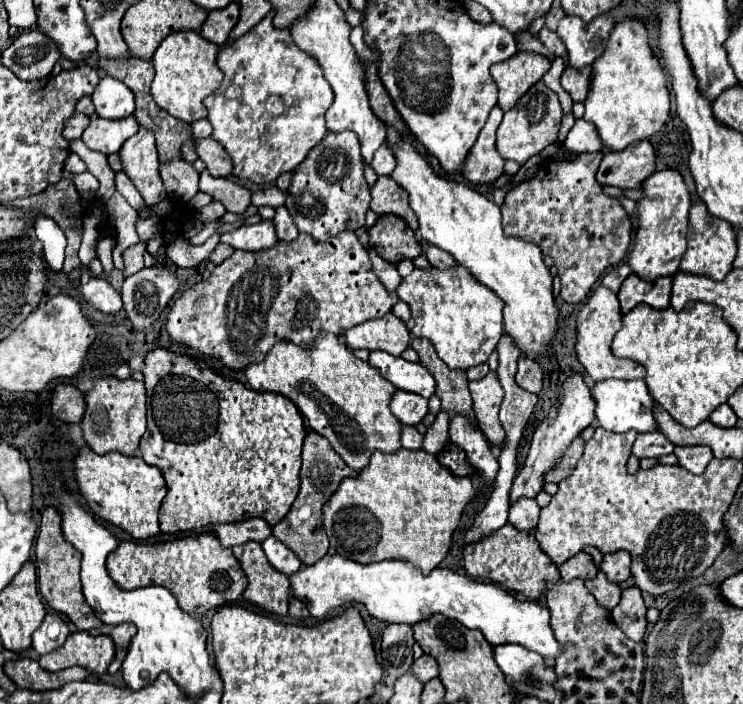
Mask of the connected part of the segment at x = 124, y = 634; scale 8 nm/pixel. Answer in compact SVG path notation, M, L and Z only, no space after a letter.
M117 624L117 626L101 626L101 628L93 628L89 630L91 634L109 634L113 640L115 640L115 646L117 646L117 656L111 664L109 670L117 670L121 660L123 660L123 654L127 652L127 646L129 646L129 640L133 638L133 632L135 632L135 626L133 624Z

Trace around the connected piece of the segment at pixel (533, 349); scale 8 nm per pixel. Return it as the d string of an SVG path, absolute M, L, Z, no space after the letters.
M403 138L403 146L393 146L393 152L397 166L389 176L409 192L409 204L419 218L421 238L449 252L457 264L467 266L481 284L505 302L505 334L515 342L521 354L533 360L547 354L559 334L559 306L541 250L531 242L505 236L499 206L489 196L465 184L439 178L407 138Z

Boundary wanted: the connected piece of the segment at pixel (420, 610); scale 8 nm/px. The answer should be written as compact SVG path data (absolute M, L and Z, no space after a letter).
M327 554L319 562L303 566L297 574L293 574L291 590L293 596L297 596L317 620L323 620L333 608L353 602L365 604L367 612L377 620L397 624L417 624L433 614L443 614L445 618L461 622L465 628L481 630L491 646L505 644L505 648L493 648L493 654L501 672L515 684L523 686L529 680L539 686L557 684L555 670L547 666L543 658L557 658L565 650L565 644L561 644L553 634L549 624L549 608L541 606L537 600L519 600L491 582L479 582L449 568L435 568L423 576L417 568L413 568L413 564L399 560L359 564L339 554Z

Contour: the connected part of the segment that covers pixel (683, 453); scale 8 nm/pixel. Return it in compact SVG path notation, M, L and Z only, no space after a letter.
M675 446L675 456L679 464L691 474L703 474L707 464L713 460L709 446Z

